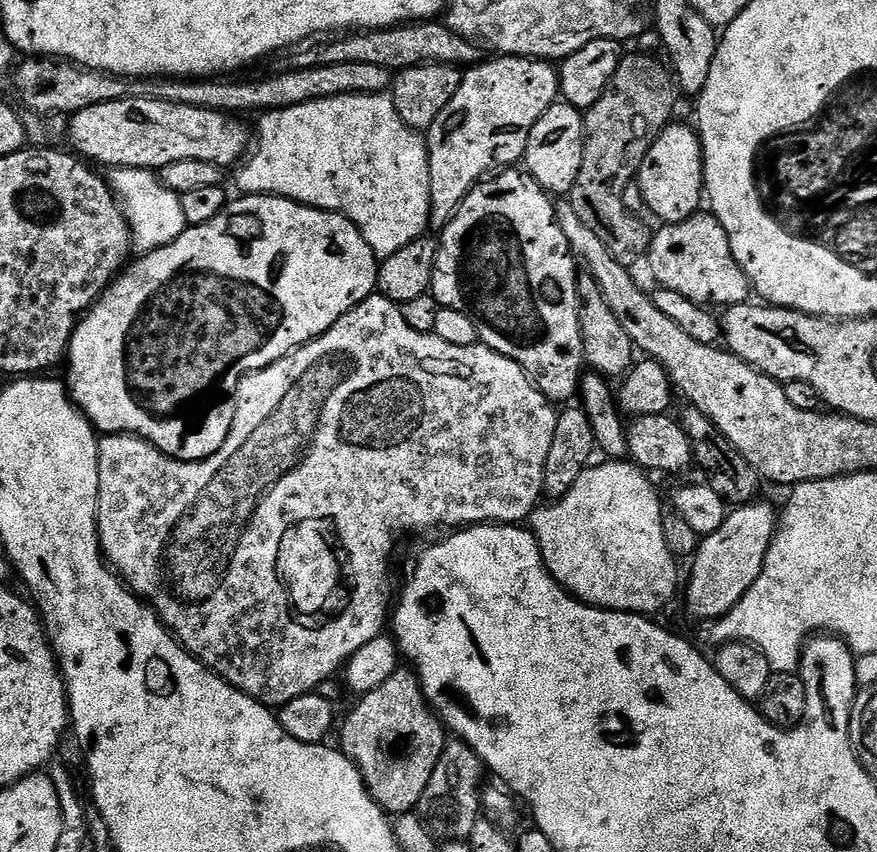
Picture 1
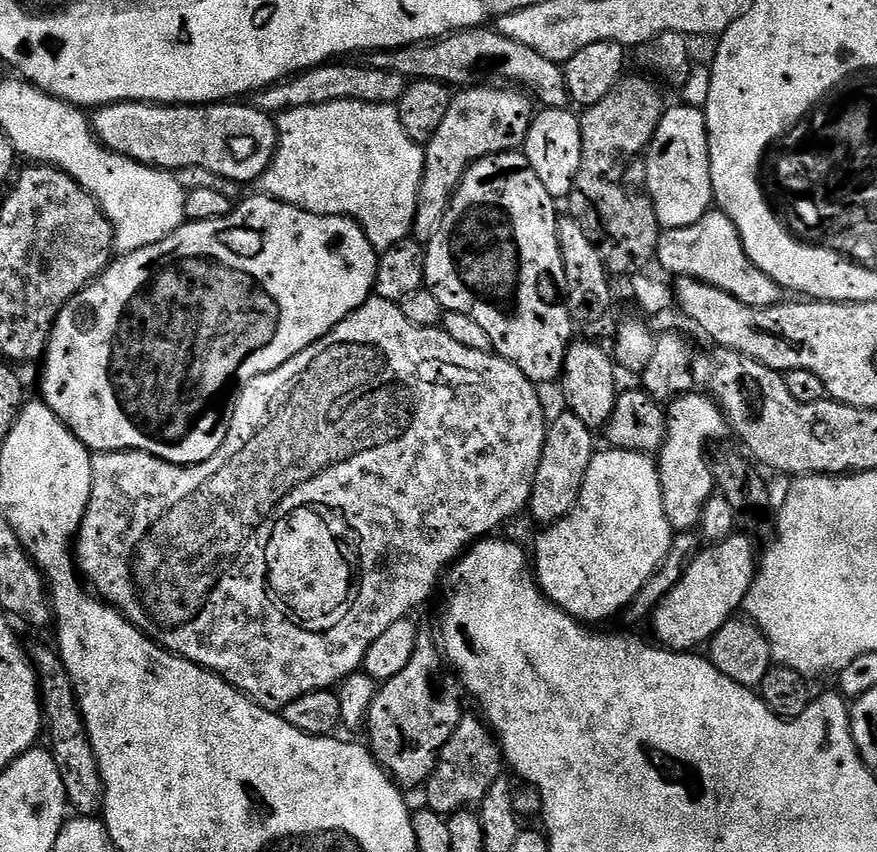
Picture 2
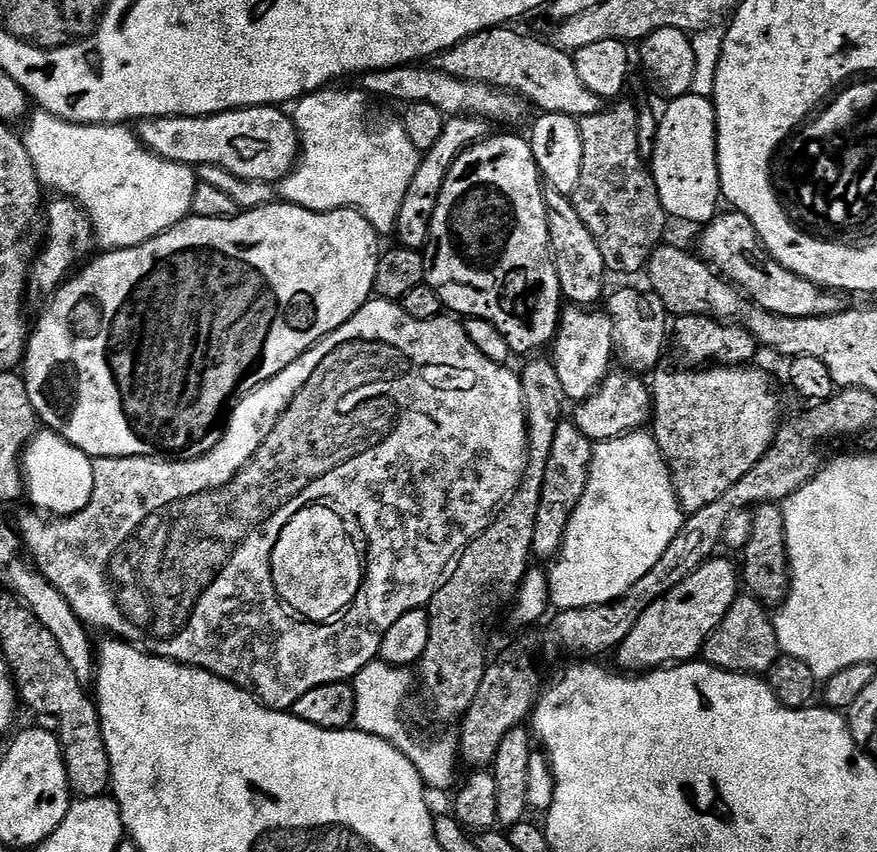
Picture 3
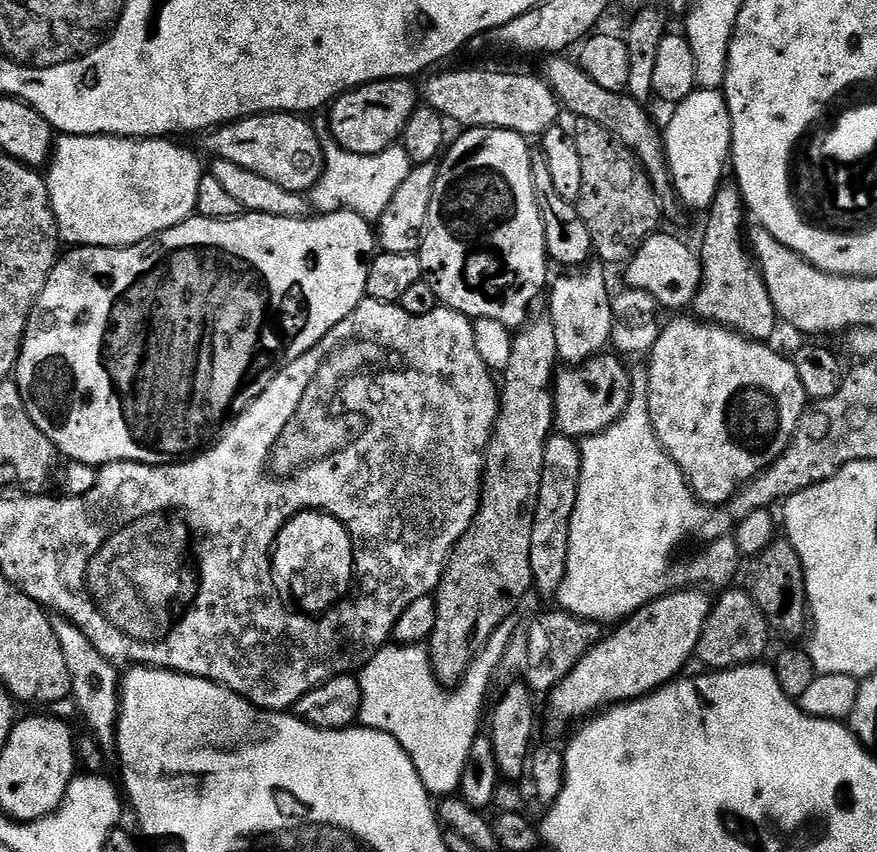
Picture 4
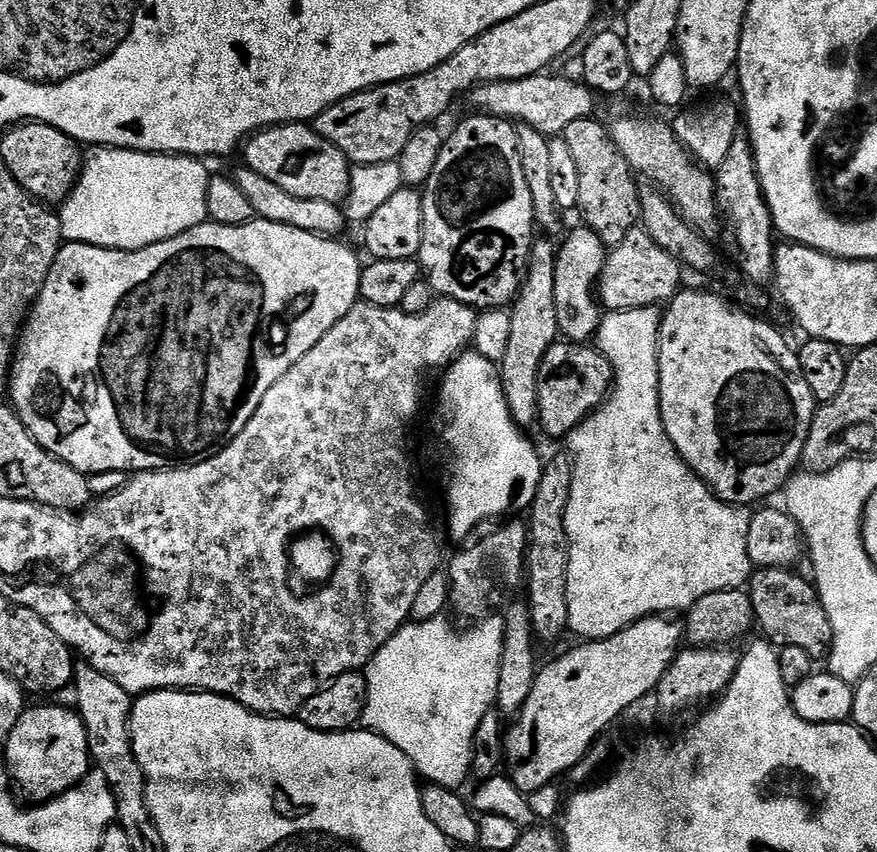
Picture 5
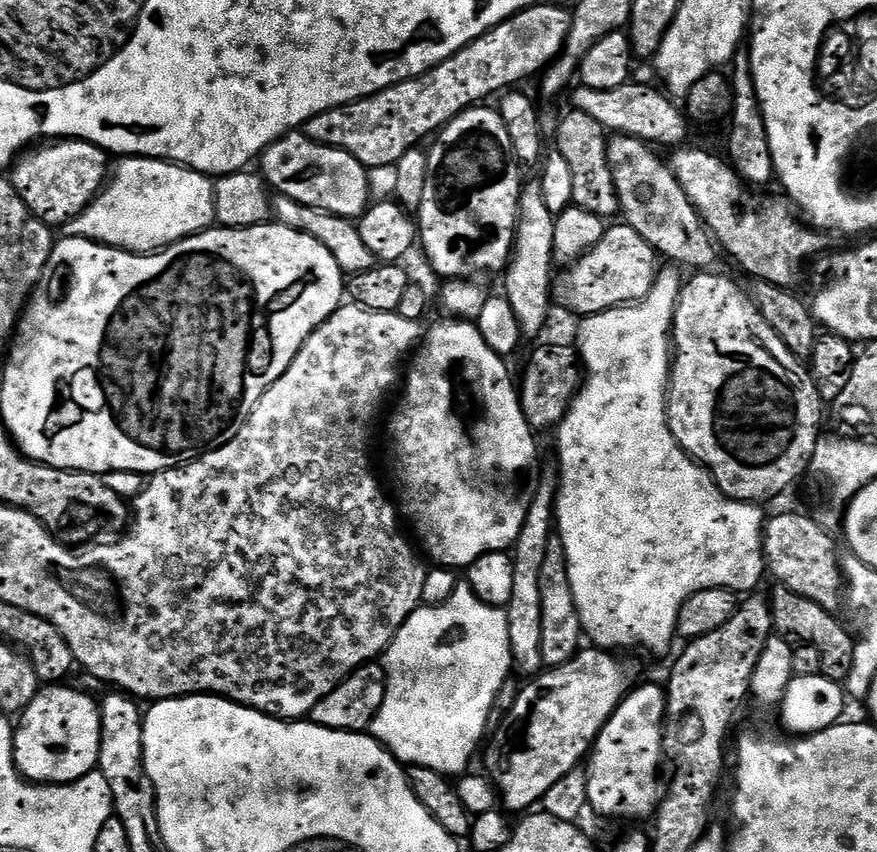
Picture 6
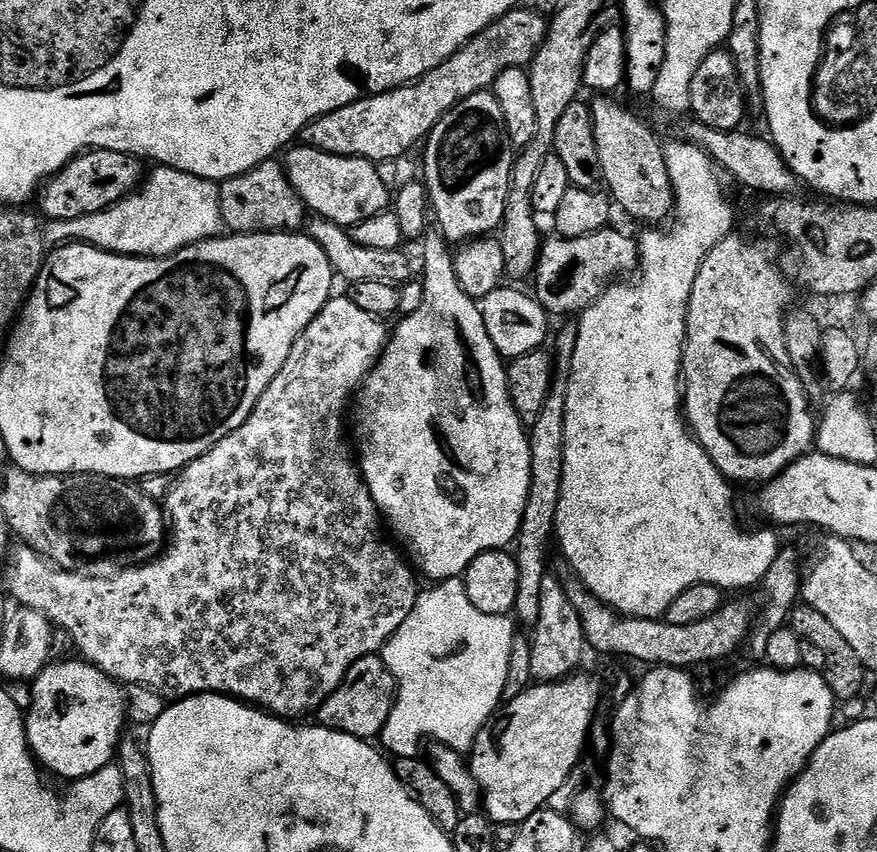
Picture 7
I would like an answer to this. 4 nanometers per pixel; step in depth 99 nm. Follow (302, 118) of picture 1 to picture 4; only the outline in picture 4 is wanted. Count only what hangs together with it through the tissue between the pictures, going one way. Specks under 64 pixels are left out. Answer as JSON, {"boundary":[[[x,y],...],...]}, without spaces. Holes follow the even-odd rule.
{"boundary":[[[332,142],[324,150],[324,173],[320,181],[312,187],[310,204],[317,213],[353,212],[364,220],[375,222],[380,219],[382,210],[390,206],[394,194],[406,174],[414,167],[408,151],[403,146],[393,146],[378,154],[354,154]]]}

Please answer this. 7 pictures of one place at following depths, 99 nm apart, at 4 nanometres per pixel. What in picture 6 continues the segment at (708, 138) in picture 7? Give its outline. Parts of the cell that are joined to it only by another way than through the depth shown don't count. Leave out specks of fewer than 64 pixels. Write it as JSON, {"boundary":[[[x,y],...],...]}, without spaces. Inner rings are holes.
{"boundary":[[[635,82],[614,86],[614,90],[594,90],[580,86],[572,96],[571,107],[577,112],[590,114],[590,118],[598,118],[600,125],[609,133],[632,136],[653,146],[683,145],[687,141],[684,139],[688,136],[690,121],[681,109],[680,112],[676,109],[677,101],[673,97],[665,94],[659,87],[656,88]]]}

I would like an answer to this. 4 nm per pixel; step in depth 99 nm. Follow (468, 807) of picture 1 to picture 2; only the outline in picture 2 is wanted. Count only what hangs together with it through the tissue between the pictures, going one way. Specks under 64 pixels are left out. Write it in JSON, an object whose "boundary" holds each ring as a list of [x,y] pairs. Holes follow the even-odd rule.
{"boundary":[[[465,714],[460,719],[458,730],[450,734],[450,742],[446,742],[441,750],[436,769],[425,787],[427,807],[440,815],[449,816],[481,803],[505,771],[506,761],[500,741],[487,723],[479,715],[476,716]]]}

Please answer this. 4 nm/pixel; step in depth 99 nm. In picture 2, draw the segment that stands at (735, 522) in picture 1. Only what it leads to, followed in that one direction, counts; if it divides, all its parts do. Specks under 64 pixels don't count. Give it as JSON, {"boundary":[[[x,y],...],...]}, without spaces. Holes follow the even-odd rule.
{"boundary":[[[733,534],[726,540],[718,540],[701,547],[692,557],[684,577],[656,605],[650,617],[650,625],[656,631],[655,639],[663,647],[674,652],[692,652],[701,644],[707,645],[727,620],[741,611],[746,594],[756,578],[758,552],[748,536]]]}

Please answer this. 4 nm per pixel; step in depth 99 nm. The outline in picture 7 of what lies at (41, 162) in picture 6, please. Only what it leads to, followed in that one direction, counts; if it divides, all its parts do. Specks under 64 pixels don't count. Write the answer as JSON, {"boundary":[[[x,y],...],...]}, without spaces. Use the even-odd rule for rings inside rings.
{"boundary":[[[93,148],[74,157],[69,164],[44,181],[38,192],[40,208],[49,221],[86,218],[104,212],[113,204],[131,196],[146,179],[145,161],[139,156],[122,154],[118,150]]]}

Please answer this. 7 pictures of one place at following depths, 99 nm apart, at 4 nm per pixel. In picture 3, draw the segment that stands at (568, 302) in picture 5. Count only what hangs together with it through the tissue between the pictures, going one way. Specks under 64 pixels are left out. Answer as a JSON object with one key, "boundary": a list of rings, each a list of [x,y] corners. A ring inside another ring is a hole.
{"boundary":[[[568,306],[560,313],[560,325],[556,327],[556,338],[550,345],[550,363],[554,370],[558,370],[558,382],[562,382],[562,390],[569,401],[579,402],[590,398],[598,386],[608,377],[608,373],[614,364],[612,347],[612,320],[609,315],[592,308]]]}

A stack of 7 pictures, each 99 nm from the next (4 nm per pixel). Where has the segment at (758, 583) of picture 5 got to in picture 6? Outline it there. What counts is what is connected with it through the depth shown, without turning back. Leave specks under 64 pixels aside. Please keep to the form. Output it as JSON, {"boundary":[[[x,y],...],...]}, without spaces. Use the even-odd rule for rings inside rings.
{"boundary":[[[783,586],[773,587],[773,592],[770,592],[770,603],[772,605],[772,627],[781,637],[795,638],[799,643],[809,644],[814,646],[814,650],[818,650],[818,654],[822,654],[822,673],[829,680],[837,682],[847,681],[850,674],[850,666],[854,666],[854,650],[856,649],[856,640],[839,624],[833,613],[827,612],[822,606],[818,606],[818,602],[810,602],[810,598],[802,598],[802,594],[794,594],[794,590]]]}

